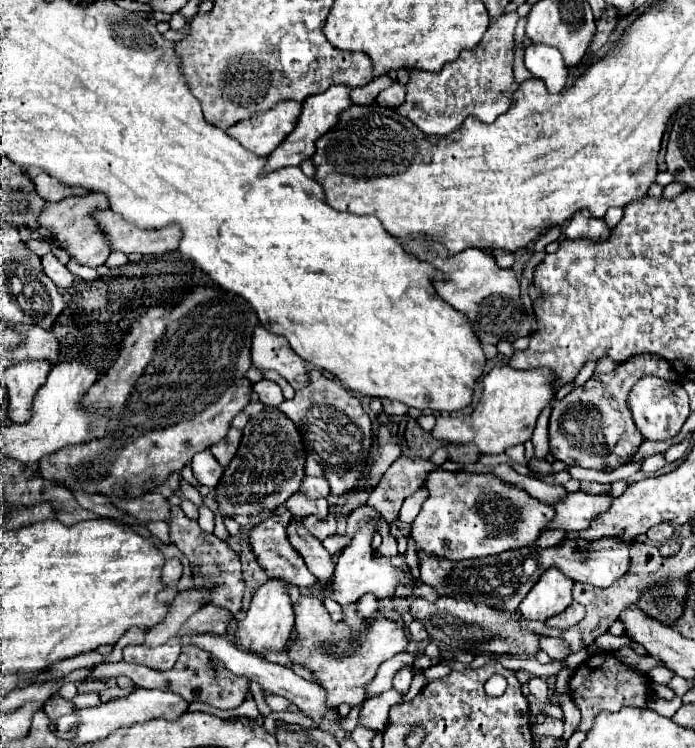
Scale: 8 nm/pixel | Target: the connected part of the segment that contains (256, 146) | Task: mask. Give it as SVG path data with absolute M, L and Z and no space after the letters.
M279 101L267 113L239 121L227 131L251 153L269 155L297 125L301 105L299 101Z

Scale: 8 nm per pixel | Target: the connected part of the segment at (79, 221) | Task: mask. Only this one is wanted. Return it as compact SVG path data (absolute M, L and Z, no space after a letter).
M89 193L83 197L67 197L57 203L47 203L41 213L37 215L37 227L51 233L51 239L61 245L71 259L75 259L79 265L87 265L91 269L97 269L103 265L109 257L109 245L105 245L105 237L93 229L93 221L89 221L89 209L105 209L107 201L101 197L101 193Z

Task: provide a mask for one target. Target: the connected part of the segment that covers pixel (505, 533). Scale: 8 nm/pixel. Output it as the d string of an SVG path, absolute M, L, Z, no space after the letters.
M435 469L429 473L425 487L429 489L429 497L411 525L411 537L417 549L437 553L451 561L529 547L555 517L553 505L533 499L523 487L505 483L493 473L451 473Z

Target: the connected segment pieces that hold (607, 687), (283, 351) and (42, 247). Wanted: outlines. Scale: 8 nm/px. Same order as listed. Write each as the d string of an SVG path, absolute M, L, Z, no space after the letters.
M597 651L585 663L581 663L575 669L575 673L573 673L571 681L569 681L569 697L581 711L579 731L587 731L593 717L599 713L599 709L617 711L623 705L647 707L647 701L651 699L651 681L641 671L637 671L635 667L621 663L615 657L615 653Z
M261 325L255 327L251 337L251 357L253 367L261 371L277 371L293 389L307 385L307 363L293 353L285 337L273 335Z
M29 239L29 241L25 241L25 245L27 245L27 249L31 249L31 253L37 253L39 257L43 257L47 251L51 251L49 243L43 239Z

